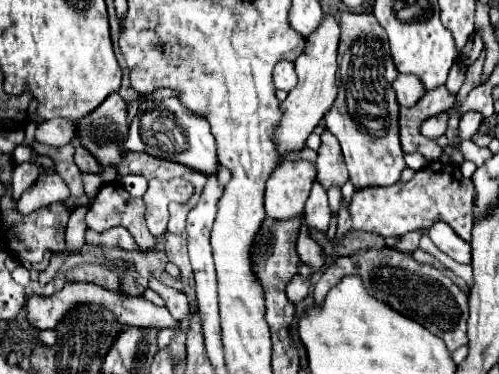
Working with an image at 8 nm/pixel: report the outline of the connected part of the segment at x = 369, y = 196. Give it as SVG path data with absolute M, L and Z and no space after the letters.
M432 161L420 169L410 181L396 181L392 187L366 187L354 191L350 201L352 227L358 231L378 233L382 237L400 237L414 229L428 229L430 223L442 219L446 221L464 241L472 239L472 199L474 185L470 179L464 179L460 167L452 163Z

